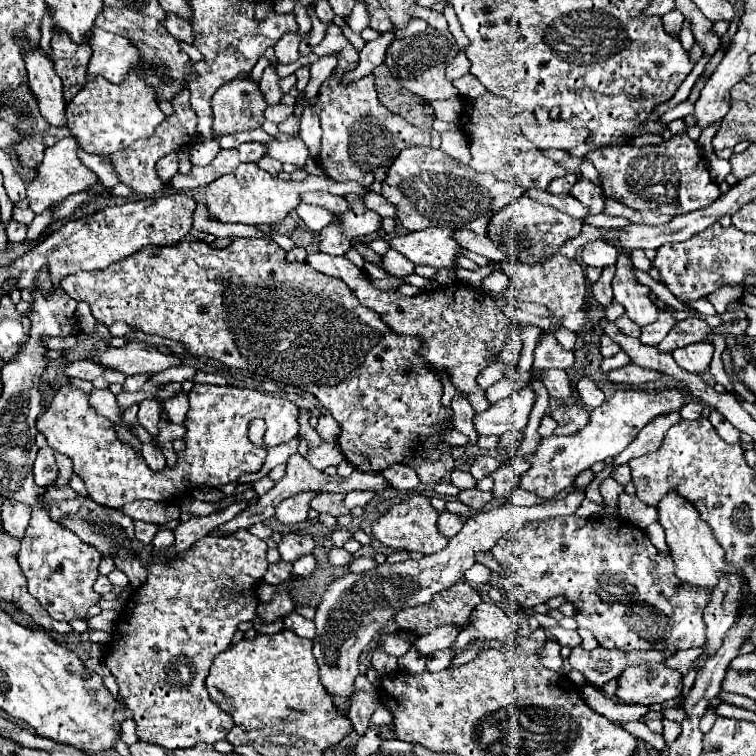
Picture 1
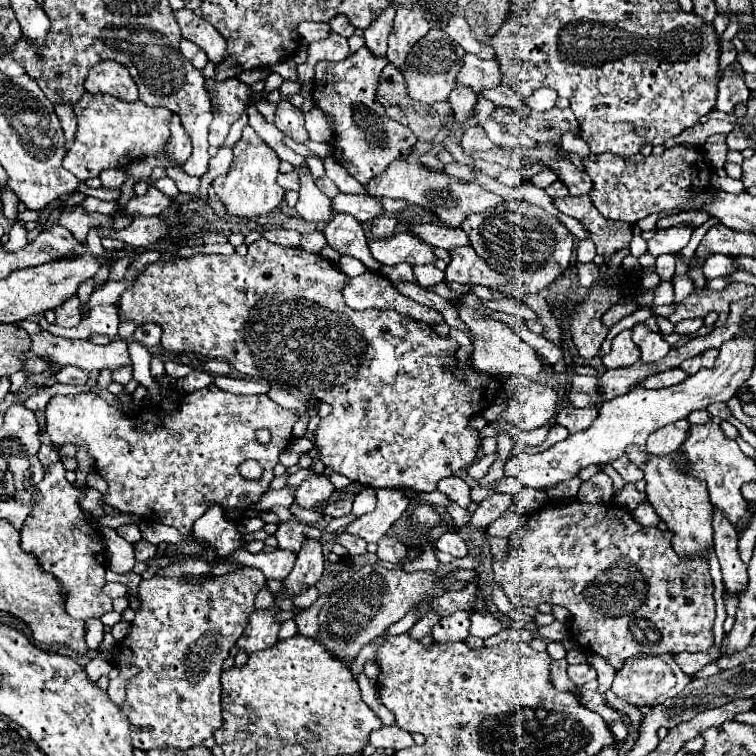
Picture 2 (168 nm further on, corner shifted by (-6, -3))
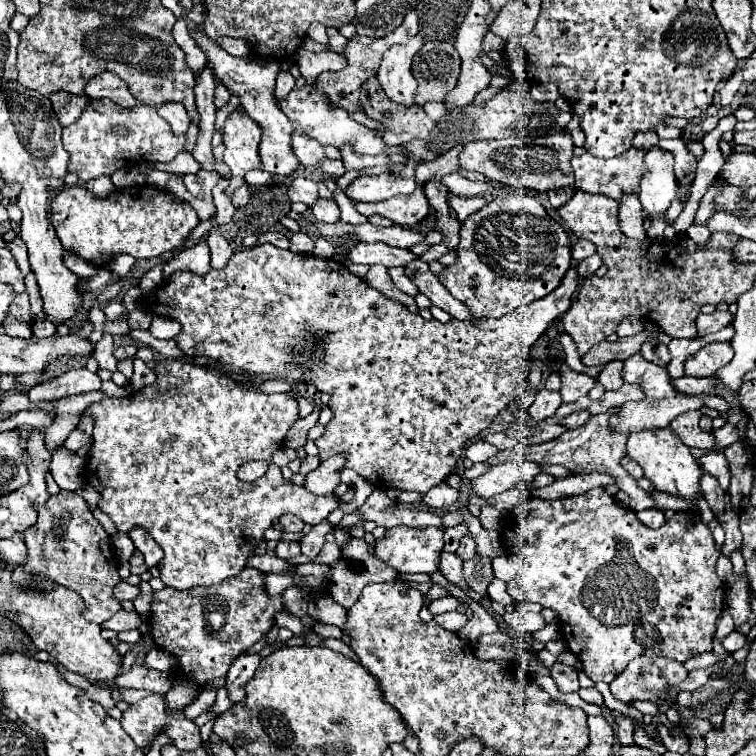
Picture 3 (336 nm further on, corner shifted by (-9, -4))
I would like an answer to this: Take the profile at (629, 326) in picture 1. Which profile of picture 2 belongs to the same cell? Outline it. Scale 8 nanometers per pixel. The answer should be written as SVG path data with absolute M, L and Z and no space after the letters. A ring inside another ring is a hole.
M622 330L612 340L612 352L602 358L606 368L618 368L618 366L630 366L638 362L638 346L632 340L630 330Z

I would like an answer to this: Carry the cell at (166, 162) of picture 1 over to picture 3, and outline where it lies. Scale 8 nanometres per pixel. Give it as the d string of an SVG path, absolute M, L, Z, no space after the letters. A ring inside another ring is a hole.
M171 101L169 105L161 105L161 107L157 109L157 113L159 113L163 119L169 121L173 133L177 133L177 135L187 133L187 129L189 129L189 115L187 115L187 111L185 111L183 105L177 105L177 103Z

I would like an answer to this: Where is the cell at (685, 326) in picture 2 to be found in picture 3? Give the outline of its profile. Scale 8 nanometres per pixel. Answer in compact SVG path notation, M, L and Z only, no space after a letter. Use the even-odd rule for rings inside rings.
M715 311L711 315L699 315L697 317L697 333L703 337L703 335L709 335L709 333L717 333L719 329L727 327L733 323L733 315L729 311Z

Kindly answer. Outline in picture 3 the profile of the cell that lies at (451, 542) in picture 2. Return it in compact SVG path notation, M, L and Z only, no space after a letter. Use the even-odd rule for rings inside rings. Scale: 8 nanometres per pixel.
M441 553L441 559L439 559L439 573L453 585L457 585L459 589L463 589L467 593L469 599L481 603L483 597L479 593L475 593L473 589L469 589L469 585L465 583L465 577L463 577L463 561L453 555L453 553Z

